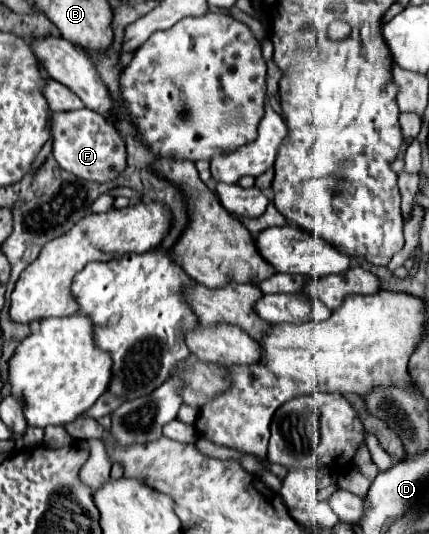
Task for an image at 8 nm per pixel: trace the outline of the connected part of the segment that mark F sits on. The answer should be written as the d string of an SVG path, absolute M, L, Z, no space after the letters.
M82 107L76 111L52 113L50 123L52 123L54 159L64 171L80 179L98 181L98 183L106 183L118 177L118 173L126 165L126 147L114 125L104 115L88 107Z

